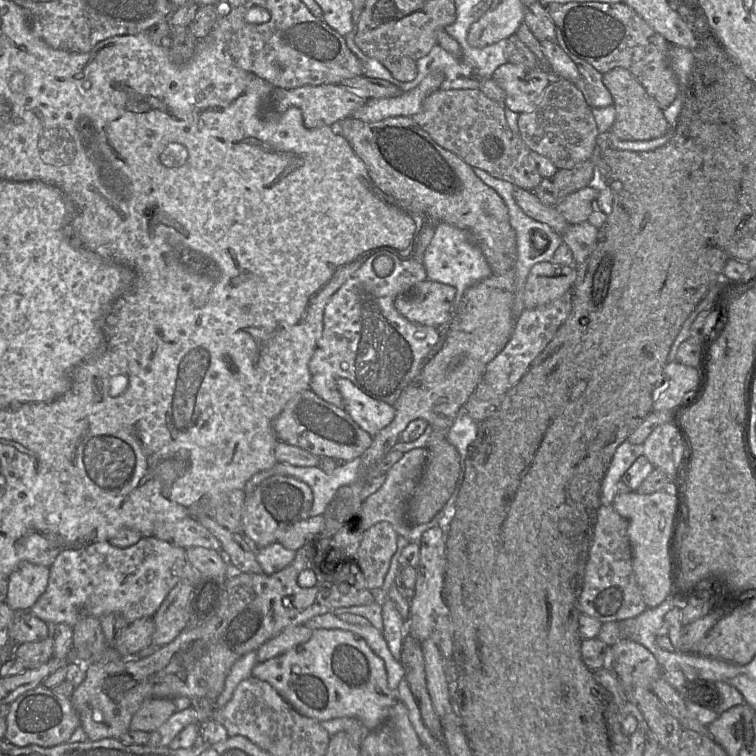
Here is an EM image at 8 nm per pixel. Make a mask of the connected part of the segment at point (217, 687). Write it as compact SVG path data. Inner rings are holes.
M319 535L315 539L315 543L306 544L302 548L296 550L296 555L294 560L291 564L289 564L284 569L280 570L279 572L267 575L265 573L256 574L256 573L246 573L246 572L232 572L225 580L225 590L220 598L220 602L215 614L206 622L201 623L199 625L191 625L184 628L180 634L170 643L160 646L153 654L141 658L139 660L127 660L123 657L122 660L116 662L109 662L106 664L98 664L92 663L85 665L85 679L83 682L74 688L73 693L70 697L70 701L78 713L80 718L81 727L85 731L88 736L88 741L97 741L104 738L114 738L119 739L124 733L129 730L129 725L131 719L135 712L139 709L141 704L150 698L171 698L176 699L179 697L188 697L190 699L194 697L208 697L210 699L216 699L221 692L223 691L224 684L226 677L233 666L233 664L243 655L248 652L256 651L262 644L264 644L269 639L273 638L280 632L282 632L287 627L296 626L296 625L303 625L305 622L310 620L311 618L326 614L332 613L334 610L340 607L350 607L350 606L360 606L360 605L369 605L376 601L375 594L367 588L356 588L355 586L351 585L346 582L334 582L331 580L326 580L326 571L328 571L329 564L321 561L321 557L319 563L316 563L313 558L316 554L315 544L319 543ZM304 569L310 569L314 572L317 583L309 588L302 588L297 583L297 577L299 573Z

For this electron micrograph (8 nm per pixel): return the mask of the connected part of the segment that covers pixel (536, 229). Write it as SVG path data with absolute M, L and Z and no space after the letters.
M472 168L472 169L474 174L485 185L492 188L502 198L508 210L510 225L515 232L517 254L514 267L515 290L514 290L512 313L514 319L517 320L522 314L523 310L525 309L524 290L525 290L526 279L532 266L534 266L536 263L539 262L551 262L555 251L560 246L560 244L563 243L562 236L556 233L547 224L532 219L521 210L521 208L517 205L513 196L515 189L521 189L521 188L518 188L512 183L492 177L491 175L489 175L488 173L479 168Z

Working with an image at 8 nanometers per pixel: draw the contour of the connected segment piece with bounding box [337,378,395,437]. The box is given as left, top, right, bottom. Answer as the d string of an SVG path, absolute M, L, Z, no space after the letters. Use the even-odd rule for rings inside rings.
M339 378L337 387L343 398L343 409L372 437L394 419L393 405L370 397L350 380Z

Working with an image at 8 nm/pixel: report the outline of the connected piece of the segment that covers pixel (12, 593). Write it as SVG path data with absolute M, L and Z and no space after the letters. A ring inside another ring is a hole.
M22 562L9 575L5 602L13 609L29 611L45 592L49 568L43 565Z

